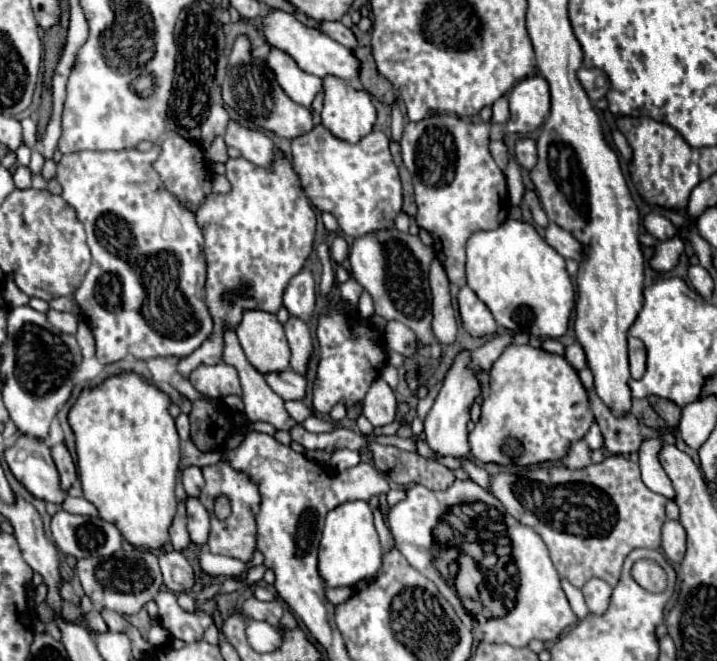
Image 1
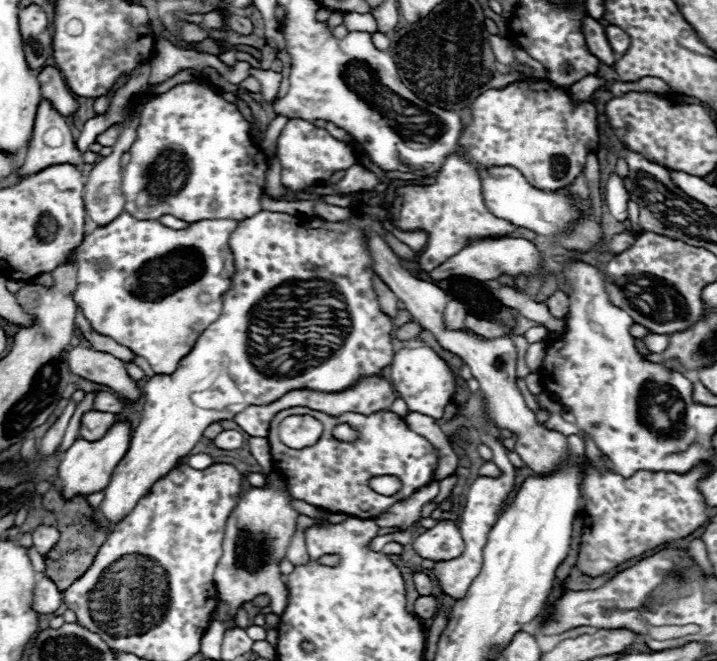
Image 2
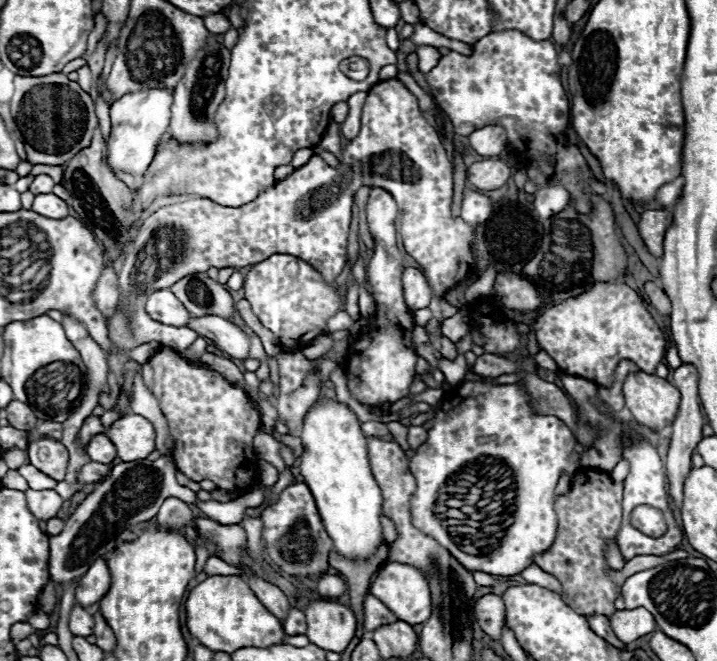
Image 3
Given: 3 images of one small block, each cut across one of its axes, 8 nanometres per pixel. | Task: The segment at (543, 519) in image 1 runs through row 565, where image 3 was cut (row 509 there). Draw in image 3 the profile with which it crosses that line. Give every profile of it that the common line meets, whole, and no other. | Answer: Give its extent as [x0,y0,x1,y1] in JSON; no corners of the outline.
[534,466,624,616]

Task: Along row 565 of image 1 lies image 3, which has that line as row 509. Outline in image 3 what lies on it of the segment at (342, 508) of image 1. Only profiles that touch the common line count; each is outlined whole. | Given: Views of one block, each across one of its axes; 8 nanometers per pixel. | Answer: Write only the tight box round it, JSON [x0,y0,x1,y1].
[300,400,384,560]

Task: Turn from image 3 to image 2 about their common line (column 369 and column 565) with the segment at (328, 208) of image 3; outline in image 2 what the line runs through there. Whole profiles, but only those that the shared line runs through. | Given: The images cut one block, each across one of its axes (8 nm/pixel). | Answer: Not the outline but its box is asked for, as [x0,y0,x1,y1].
[460,82,598,190]

